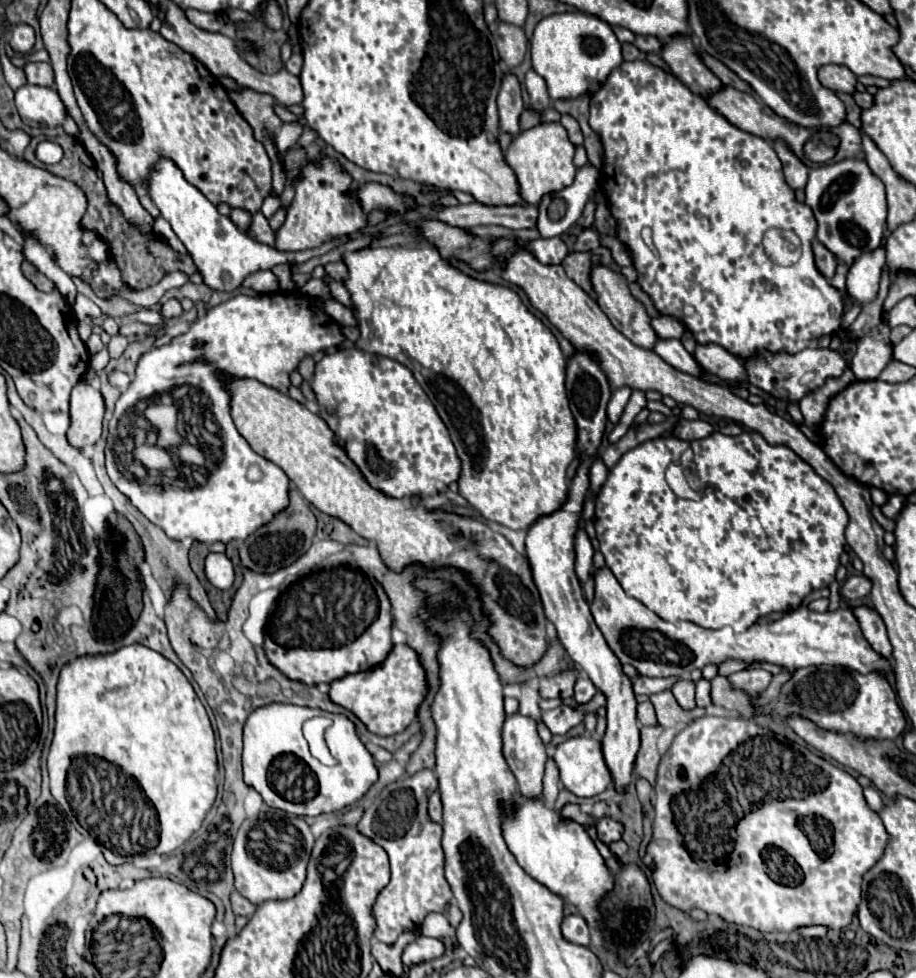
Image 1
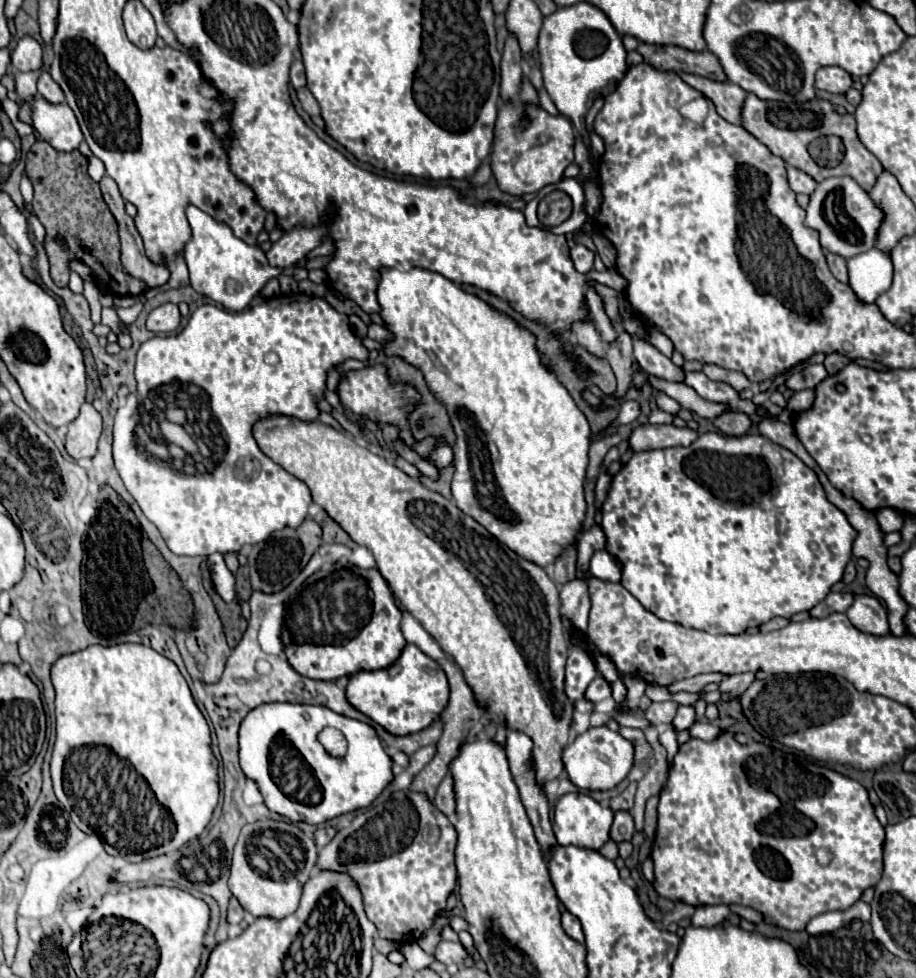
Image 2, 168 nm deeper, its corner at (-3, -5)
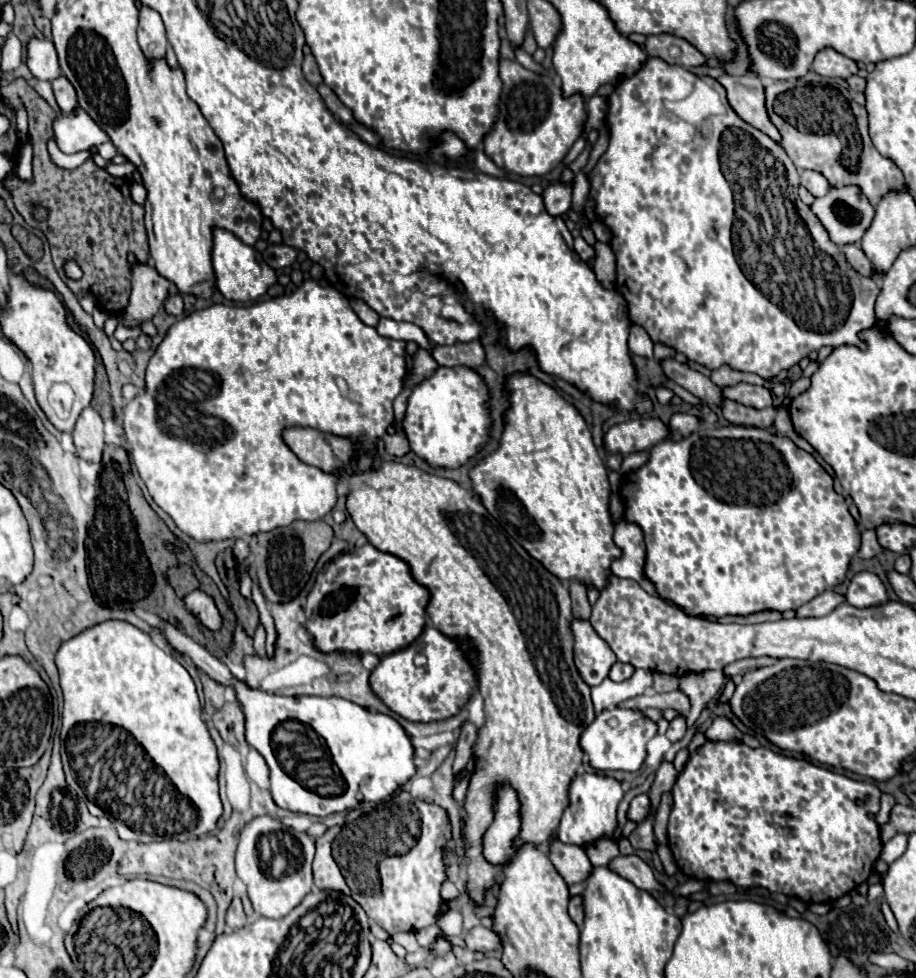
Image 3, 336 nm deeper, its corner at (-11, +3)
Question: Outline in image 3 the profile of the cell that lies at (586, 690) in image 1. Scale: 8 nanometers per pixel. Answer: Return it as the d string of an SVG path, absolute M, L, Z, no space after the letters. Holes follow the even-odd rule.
M616 661L614 665L612 665L612 669L610 669L610 673L608 673L608 677L612 679L612 681L616 681L616 683L620 683L620 681L624 681L624 679L628 679L630 675L634 673L634 667L632 665L624 665L624 663L620 663L620 661Z

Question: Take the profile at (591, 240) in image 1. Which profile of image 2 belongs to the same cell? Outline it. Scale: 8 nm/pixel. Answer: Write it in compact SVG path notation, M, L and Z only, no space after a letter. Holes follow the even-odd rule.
M574 245L570 249L570 257L572 257L576 271L580 271L580 273L588 273L594 265L594 253L590 249L586 249L584 245Z

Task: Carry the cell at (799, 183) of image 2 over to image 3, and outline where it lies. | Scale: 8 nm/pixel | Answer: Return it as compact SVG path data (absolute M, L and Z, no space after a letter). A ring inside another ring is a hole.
M804 169L800 173L800 185L804 185L814 197L822 197L830 189L828 181L824 181L824 177L820 177L820 173L810 171L810 169Z

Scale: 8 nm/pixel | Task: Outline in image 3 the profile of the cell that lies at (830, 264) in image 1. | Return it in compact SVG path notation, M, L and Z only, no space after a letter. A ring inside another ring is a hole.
M844 245L844 247L842 247L842 253L846 255L846 259L848 259L848 263L854 267L854 271L858 271L858 273L864 275L864 277L870 275L872 263L870 263L870 259L864 255L864 251L860 249L860 245Z

